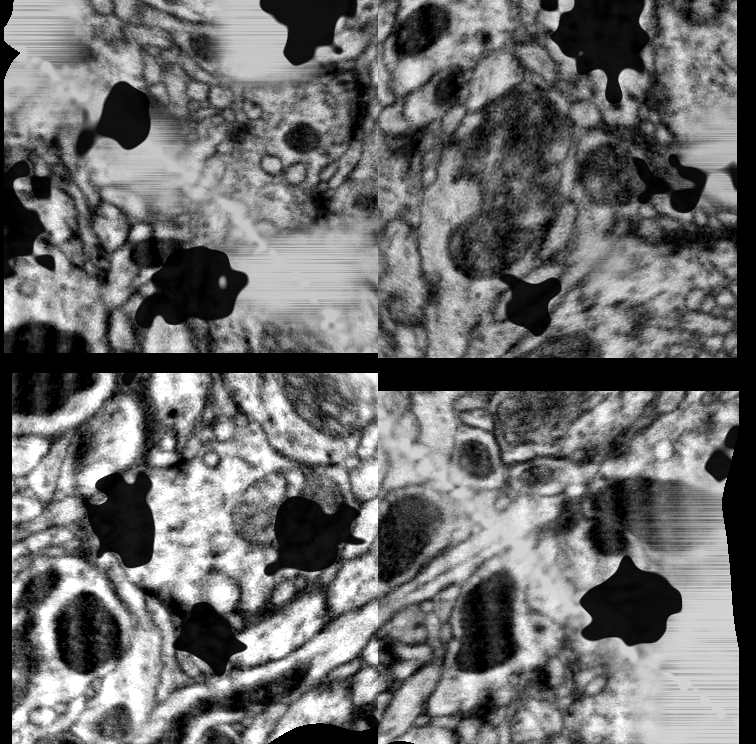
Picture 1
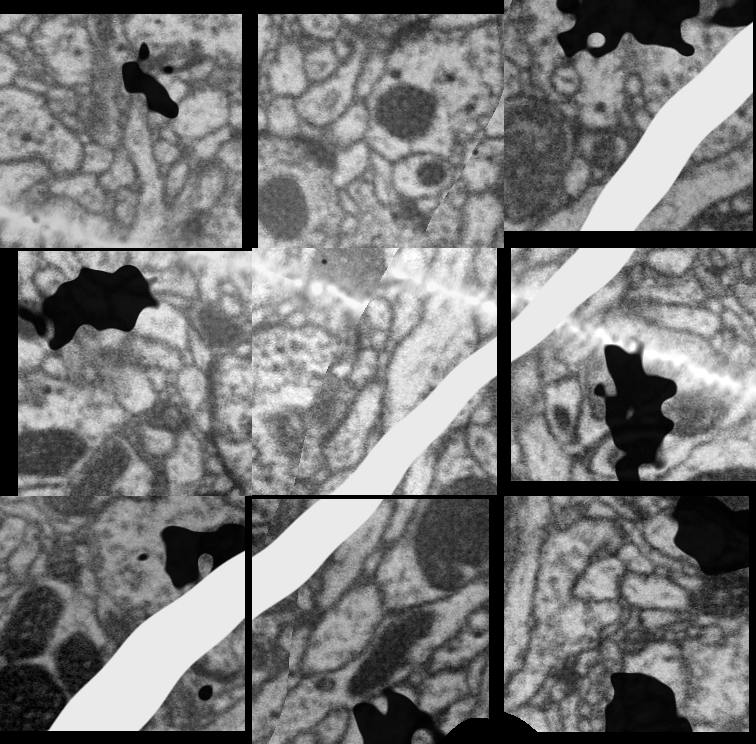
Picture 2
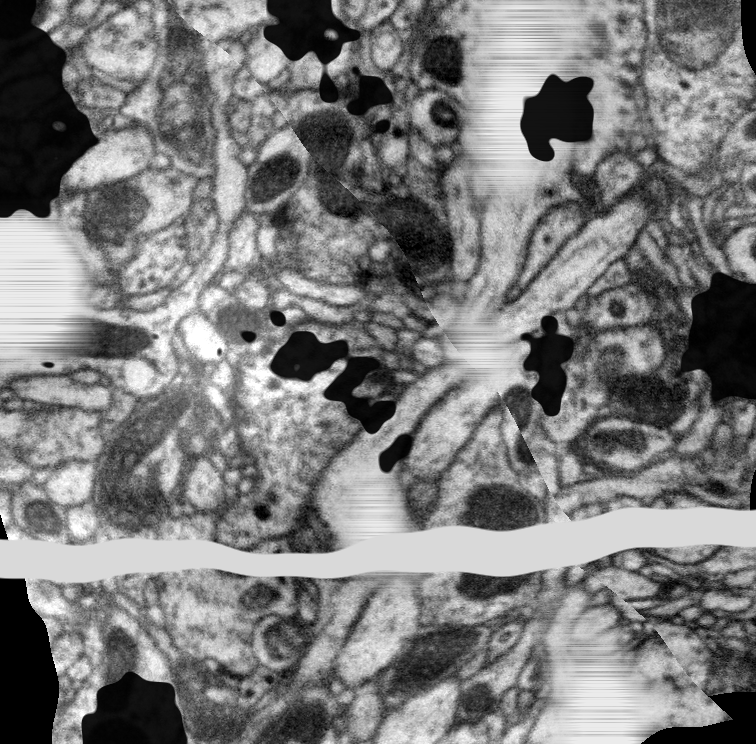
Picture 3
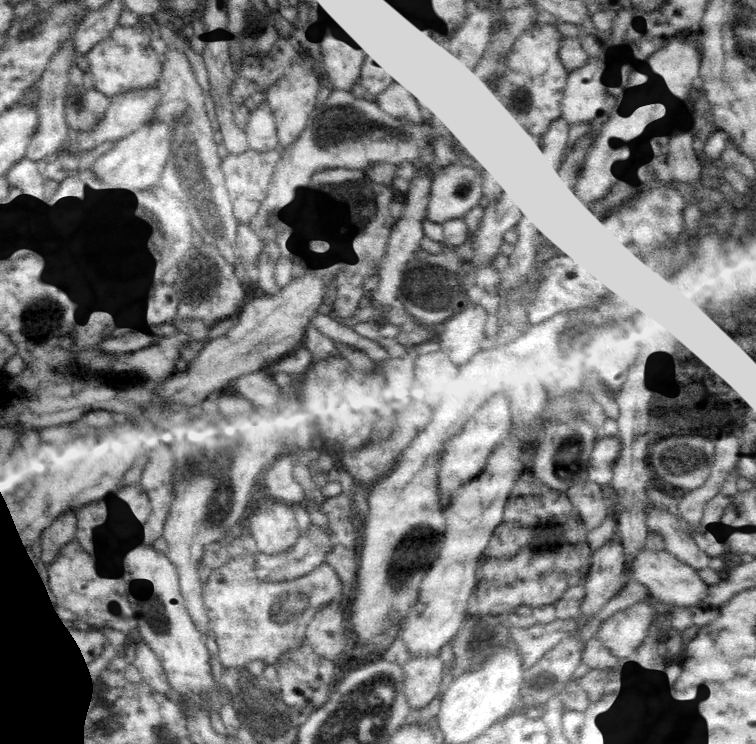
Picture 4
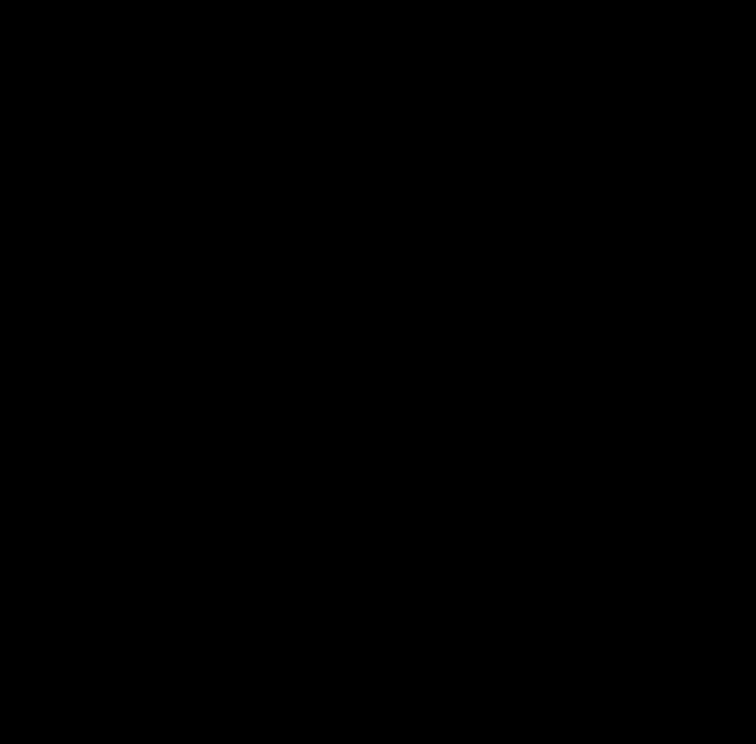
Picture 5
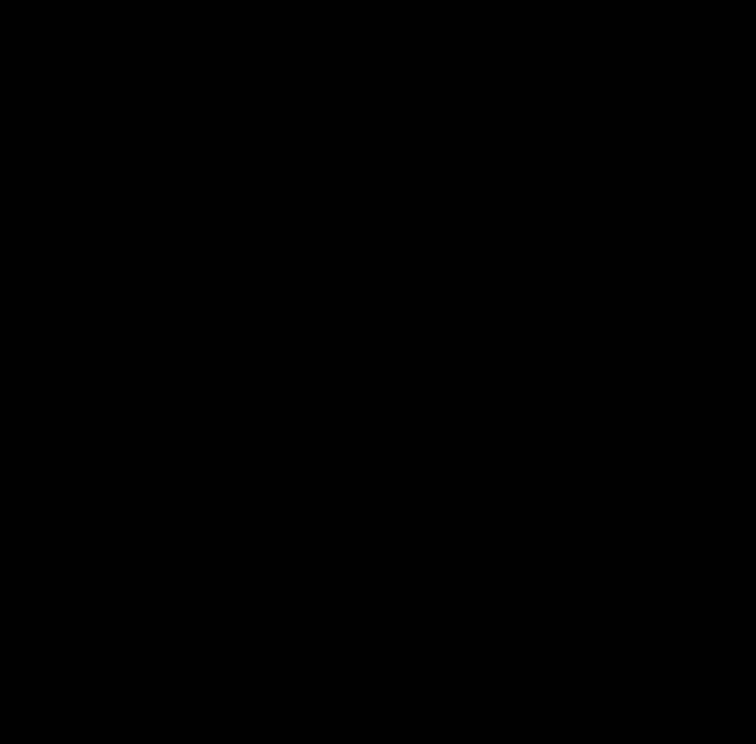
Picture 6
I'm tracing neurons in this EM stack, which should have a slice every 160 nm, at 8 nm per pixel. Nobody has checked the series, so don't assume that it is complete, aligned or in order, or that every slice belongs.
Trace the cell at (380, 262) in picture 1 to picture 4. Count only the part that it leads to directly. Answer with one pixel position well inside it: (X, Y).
(502, 215)

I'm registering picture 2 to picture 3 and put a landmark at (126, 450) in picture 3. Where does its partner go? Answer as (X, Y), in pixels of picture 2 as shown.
(101, 459)

